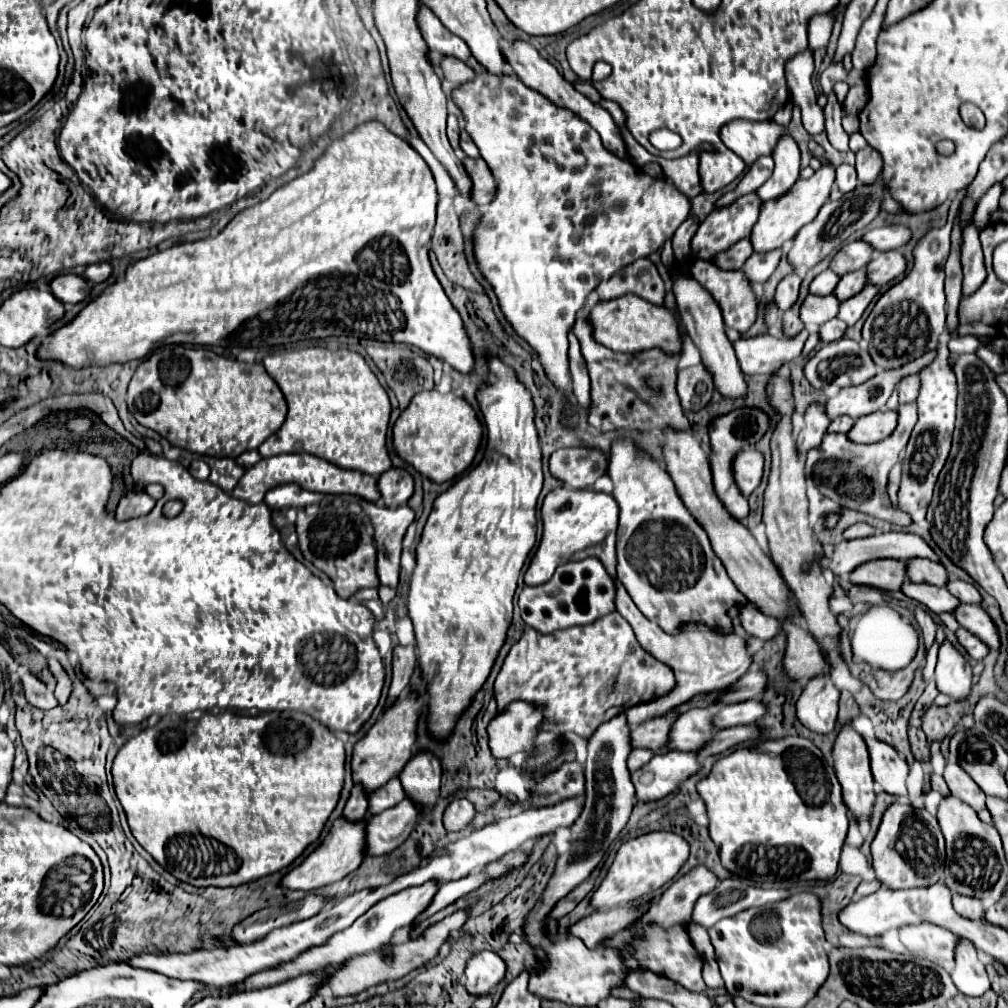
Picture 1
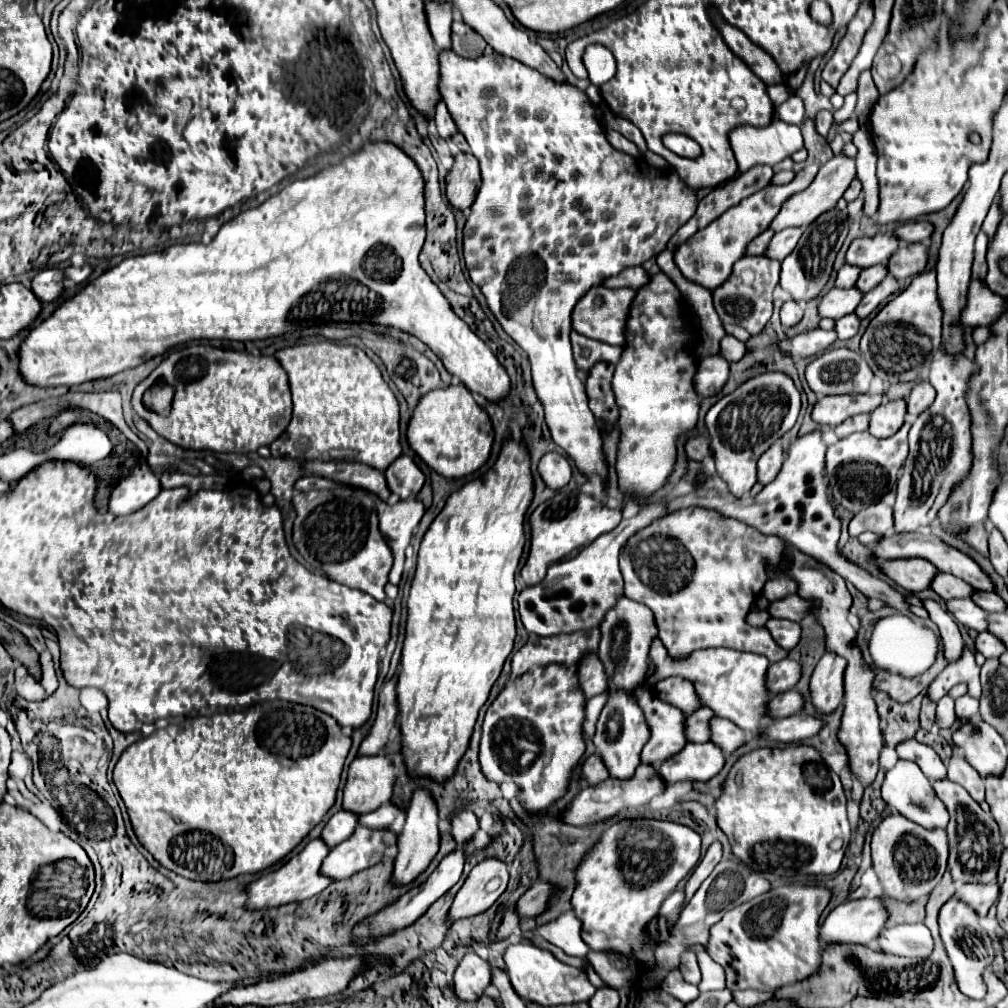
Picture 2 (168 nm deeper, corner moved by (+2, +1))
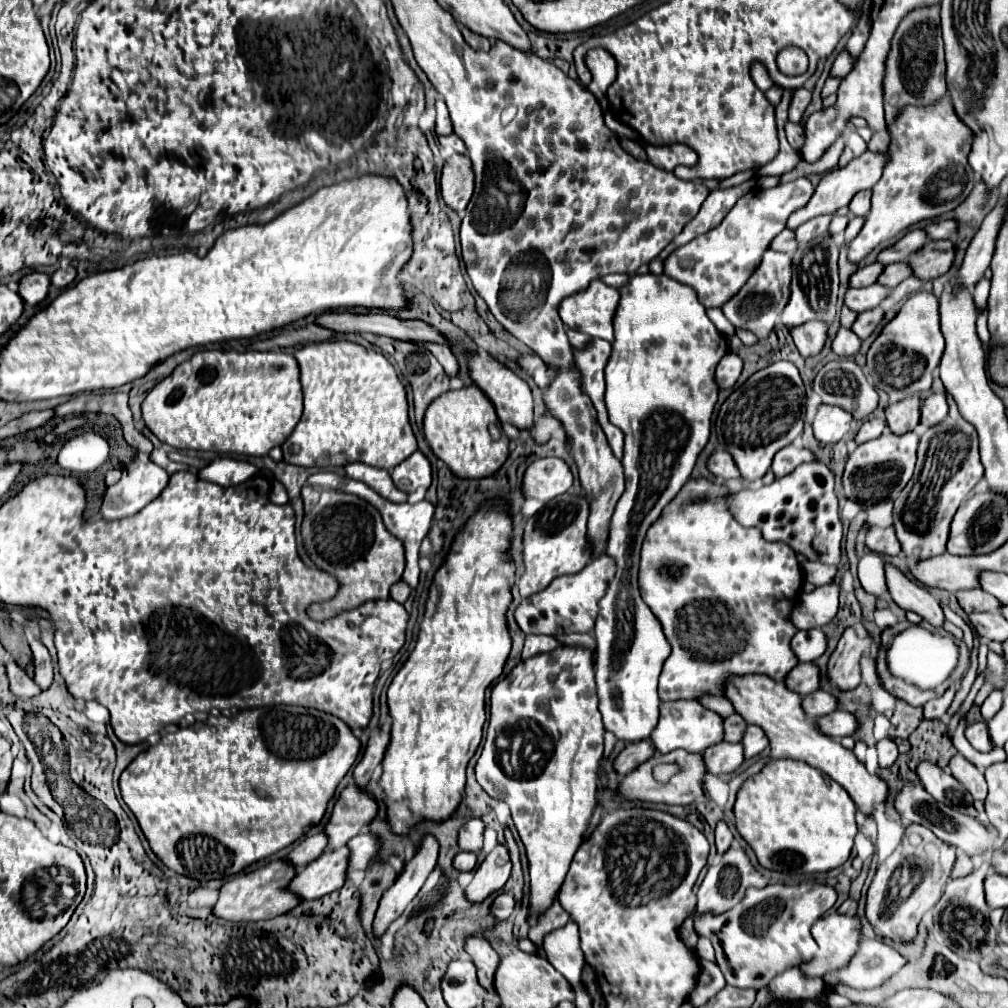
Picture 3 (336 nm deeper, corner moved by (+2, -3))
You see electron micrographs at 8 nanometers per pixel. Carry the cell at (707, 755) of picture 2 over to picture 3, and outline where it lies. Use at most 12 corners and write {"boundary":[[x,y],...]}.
{"boundary":[[714,744],[702,752],[708,774],[732,774],[744,760],[742,744]]}

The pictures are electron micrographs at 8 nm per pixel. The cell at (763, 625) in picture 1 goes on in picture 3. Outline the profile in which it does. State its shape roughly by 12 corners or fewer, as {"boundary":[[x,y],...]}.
{"boundary":[[820,628],[794,634],[792,648],[800,662],[824,654]]}

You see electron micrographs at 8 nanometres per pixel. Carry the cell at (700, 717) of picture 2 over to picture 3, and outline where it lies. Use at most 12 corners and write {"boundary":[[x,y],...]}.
{"boundary":[[738,714],[724,718],[724,740],[738,742],[746,722]]}

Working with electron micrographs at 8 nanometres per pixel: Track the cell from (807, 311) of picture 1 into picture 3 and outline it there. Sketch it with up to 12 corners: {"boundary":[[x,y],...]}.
{"boundary":[[880,284],[848,288],[844,306],[864,312],[884,302],[886,288]]}

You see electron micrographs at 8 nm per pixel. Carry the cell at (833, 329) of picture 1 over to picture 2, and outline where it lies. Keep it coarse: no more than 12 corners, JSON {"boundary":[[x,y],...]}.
{"boundary":[[854,312],[836,320],[840,340],[850,340],[860,328]]}

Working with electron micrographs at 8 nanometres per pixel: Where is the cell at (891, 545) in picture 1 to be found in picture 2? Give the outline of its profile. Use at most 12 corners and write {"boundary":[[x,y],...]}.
{"boundary":[[928,532],[888,536],[876,558],[930,560],[976,590],[996,590],[970,556]]}

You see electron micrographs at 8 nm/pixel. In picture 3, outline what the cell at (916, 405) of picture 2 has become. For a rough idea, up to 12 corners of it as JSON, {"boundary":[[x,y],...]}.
{"boundary":[[944,394],[922,400],[920,422],[930,428],[948,414]]}

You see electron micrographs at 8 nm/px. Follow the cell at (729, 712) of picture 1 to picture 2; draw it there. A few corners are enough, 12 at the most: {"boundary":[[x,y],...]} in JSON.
{"boundary":[[796,688],[776,694],[770,712],[778,718],[804,710],[804,696]]}

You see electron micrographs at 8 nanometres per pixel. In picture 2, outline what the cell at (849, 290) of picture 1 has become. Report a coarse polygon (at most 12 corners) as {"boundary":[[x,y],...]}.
{"boundary":[[886,264],[862,270],[856,288],[870,292],[886,276]]}

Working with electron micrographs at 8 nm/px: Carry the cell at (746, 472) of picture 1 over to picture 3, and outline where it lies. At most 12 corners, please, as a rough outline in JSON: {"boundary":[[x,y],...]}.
{"boundary":[[786,446],[776,452],[770,470],[776,478],[798,464],[814,460],[804,448]]}

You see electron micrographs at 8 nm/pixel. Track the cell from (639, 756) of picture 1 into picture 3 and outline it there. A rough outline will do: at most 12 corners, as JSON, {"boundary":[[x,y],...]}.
{"boundary":[[696,700],[660,704],[658,754],[702,752],[722,740],[722,718]]}

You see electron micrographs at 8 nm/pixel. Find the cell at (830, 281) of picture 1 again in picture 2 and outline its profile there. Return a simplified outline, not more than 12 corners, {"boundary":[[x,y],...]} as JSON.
{"boundary":[[842,266],[836,278],[838,288],[852,288],[862,268]]}

